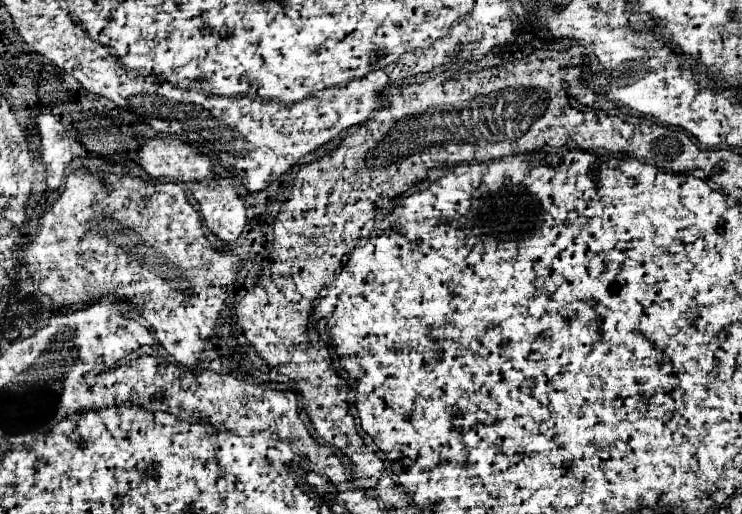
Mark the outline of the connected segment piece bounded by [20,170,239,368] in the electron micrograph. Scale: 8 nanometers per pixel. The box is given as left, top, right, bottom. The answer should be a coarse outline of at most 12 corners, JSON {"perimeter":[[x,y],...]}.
{"perimeter":[[67,176],[23,258],[197,368],[239,258],[179,184]]}

